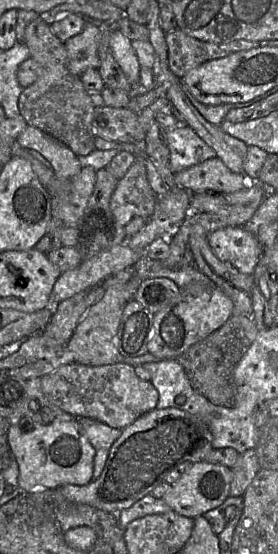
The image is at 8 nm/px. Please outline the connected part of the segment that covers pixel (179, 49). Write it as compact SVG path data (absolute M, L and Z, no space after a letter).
M178 28L165 33L170 70L183 78L190 70L204 62L226 57L239 51L258 48L256 41L238 40L227 43L211 43L188 36Z

